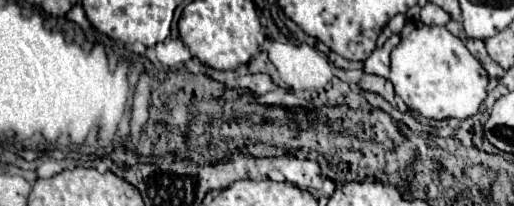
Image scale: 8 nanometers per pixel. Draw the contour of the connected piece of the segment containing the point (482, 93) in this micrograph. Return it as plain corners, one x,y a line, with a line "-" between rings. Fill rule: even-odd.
406,21
400,45
392,51
390,81
402,101
426,119
468,119
486,99
488,75
466,45
446,27

